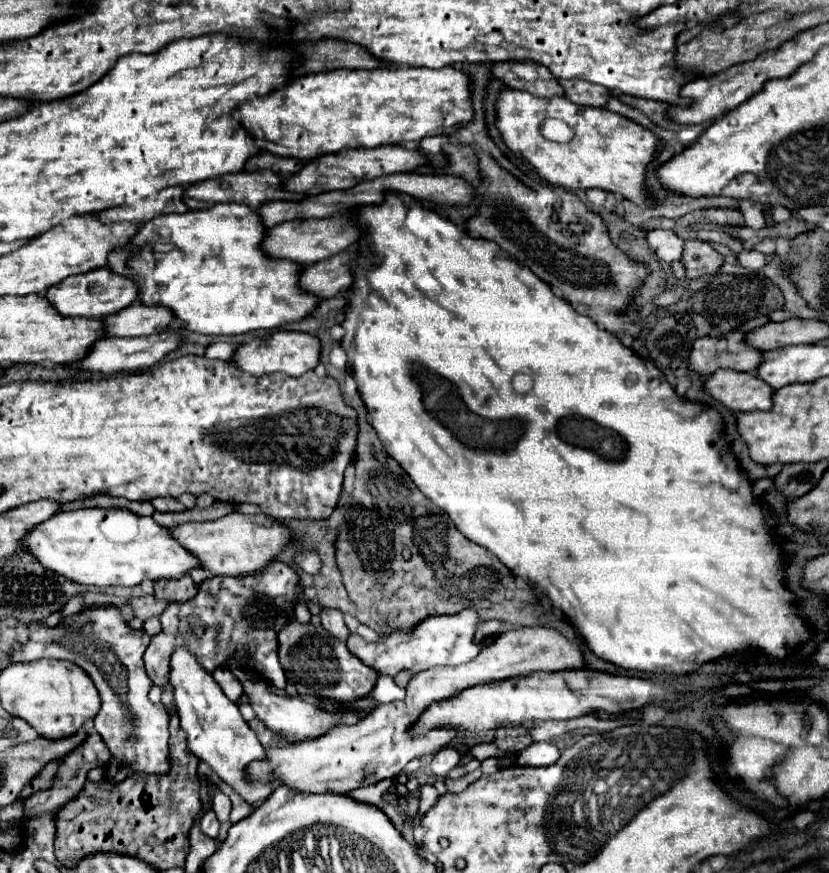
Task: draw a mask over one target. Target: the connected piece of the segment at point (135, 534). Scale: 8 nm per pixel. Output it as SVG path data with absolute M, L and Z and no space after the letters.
M80 508L60 512L30 528L22 542L24 552L32 554L42 568L72 582L100 588L136 586L144 578L180 578L190 568L200 566L188 550L180 548L180 544L170 538L168 528L124 508Z

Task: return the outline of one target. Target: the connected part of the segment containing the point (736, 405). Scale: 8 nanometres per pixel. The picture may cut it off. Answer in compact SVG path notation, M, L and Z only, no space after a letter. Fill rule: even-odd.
M716 370L704 380L702 390L734 412L772 408L772 388L750 372Z

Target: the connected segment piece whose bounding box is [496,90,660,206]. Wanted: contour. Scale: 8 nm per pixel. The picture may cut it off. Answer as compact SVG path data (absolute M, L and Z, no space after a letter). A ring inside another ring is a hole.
M502 90L496 110L496 128L502 142L510 152L522 154L536 174L548 184L562 186L566 190L602 188L606 192L622 194L640 206L650 202L644 190L644 170L660 144L658 136L650 130L606 108L582 108L568 102L564 96L544 100L522 90ZM546 118L562 118L574 130L574 138L566 144L546 140L540 134L540 126Z

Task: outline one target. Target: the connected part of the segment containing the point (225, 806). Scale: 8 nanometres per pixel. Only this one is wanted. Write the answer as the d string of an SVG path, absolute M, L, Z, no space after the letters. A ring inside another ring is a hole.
M216 792L216 794L212 796L212 808L214 808L214 812L216 812L218 820L220 820L220 836L218 836L218 840L224 840L228 828L232 826L232 824L230 824L232 804L230 804L228 796L224 796L222 792Z

